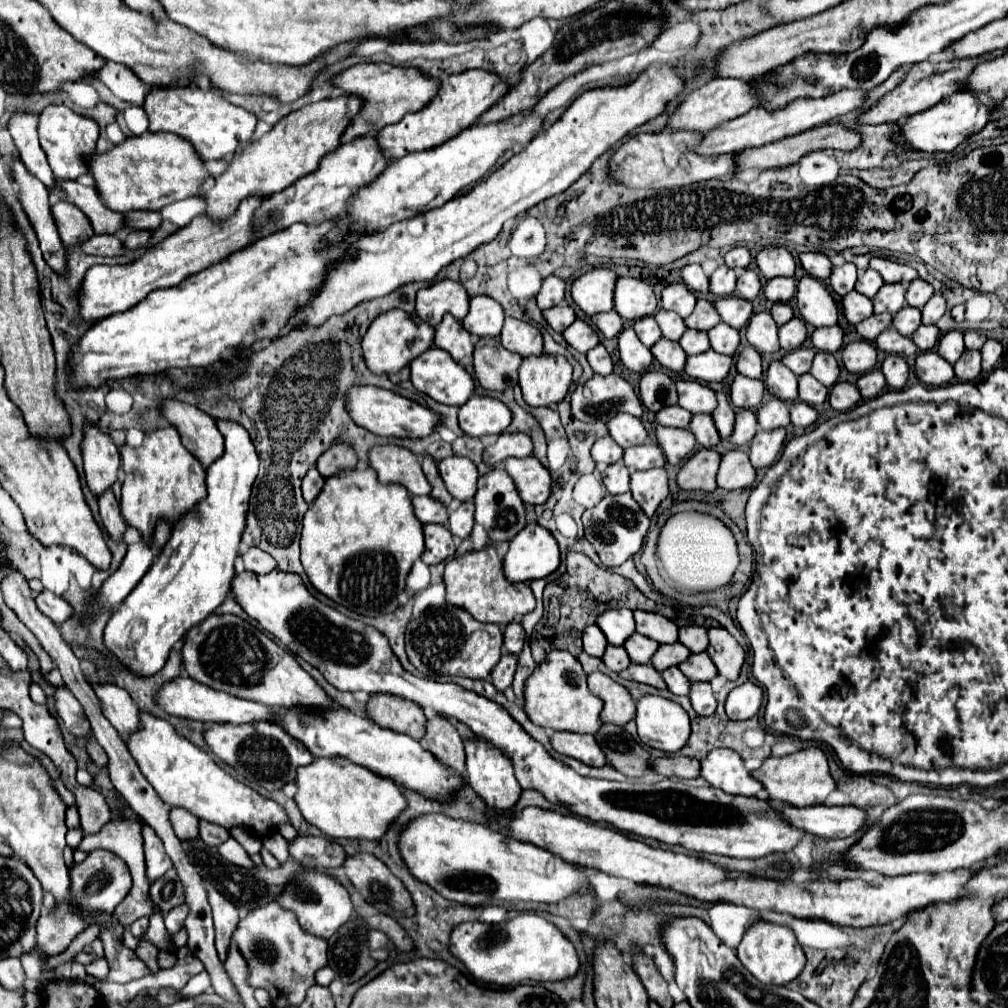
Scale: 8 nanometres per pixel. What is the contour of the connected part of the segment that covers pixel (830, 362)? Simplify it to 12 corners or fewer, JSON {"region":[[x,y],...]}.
{"region":[[817,351],[811,375],[825,387],[839,377],[839,363],[833,353]]}

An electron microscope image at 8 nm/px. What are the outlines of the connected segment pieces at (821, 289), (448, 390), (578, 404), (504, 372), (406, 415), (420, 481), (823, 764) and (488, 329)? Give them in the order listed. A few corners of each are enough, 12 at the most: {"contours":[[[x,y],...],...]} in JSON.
{"contours":[[[811,275],[797,285],[797,309],[813,327],[835,325],[839,305]],[[447,351],[411,363],[417,391],[461,407],[475,381]],[[593,375],[571,393],[583,423],[643,415],[621,375]],[[497,339],[475,345],[475,377],[485,389],[517,383],[521,359]],[[373,385],[347,393],[351,419],[383,437],[425,437],[441,415]],[[377,445],[369,465],[381,483],[429,495],[417,457],[399,445]],[[819,747],[753,771],[771,801],[819,805],[837,787]],[[487,295],[471,297],[463,327],[473,337],[497,337],[503,307]]]}

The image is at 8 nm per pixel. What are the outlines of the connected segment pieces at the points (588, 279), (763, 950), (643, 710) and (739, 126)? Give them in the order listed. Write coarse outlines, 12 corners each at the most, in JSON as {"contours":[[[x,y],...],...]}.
{"contours":[[[605,267],[583,273],[571,287],[587,315],[613,309],[615,279]],[[757,919],[737,957],[765,985],[805,965],[791,927]],[[661,695],[637,701],[639,739],[677,753],[691,735],[685,709]],[[865,91],[755,107],[709,131],[701,155],[761,147],[863,107]]]}

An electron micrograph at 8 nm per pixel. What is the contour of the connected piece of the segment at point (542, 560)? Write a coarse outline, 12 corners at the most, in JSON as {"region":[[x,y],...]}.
{"region":[[531,523],[509,541],[503,573],[529,583],[555,573],[557,539]]}

